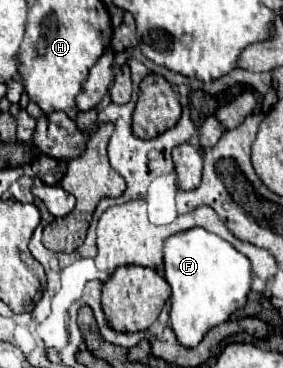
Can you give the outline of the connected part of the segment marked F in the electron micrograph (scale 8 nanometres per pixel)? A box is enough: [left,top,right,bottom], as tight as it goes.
[164,227,252,349]

